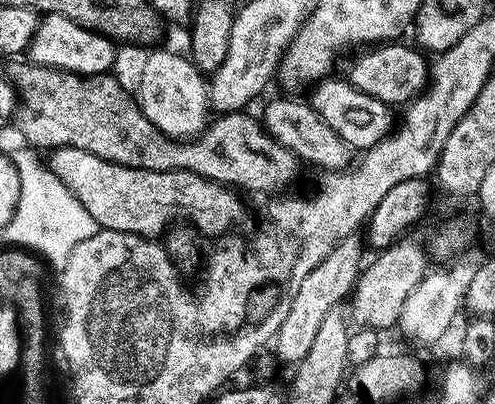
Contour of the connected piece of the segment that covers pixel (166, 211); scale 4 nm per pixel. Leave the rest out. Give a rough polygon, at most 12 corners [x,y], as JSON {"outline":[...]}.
{"outline":[[54,147],[49,170],[106,231],[225,237],[236,190]]}

